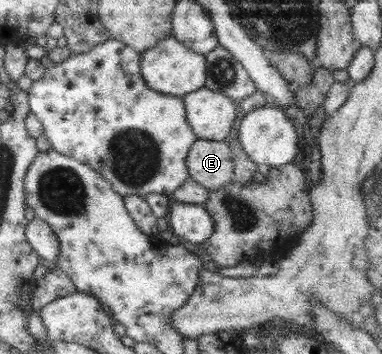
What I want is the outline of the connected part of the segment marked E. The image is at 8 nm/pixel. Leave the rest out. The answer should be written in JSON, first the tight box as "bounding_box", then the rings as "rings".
{"bounding_box":[188,139,235,191],"rings":[[[198,139],[188,158],[191,178],[210,191],[235,182],[234,151],[226,141]]]}

